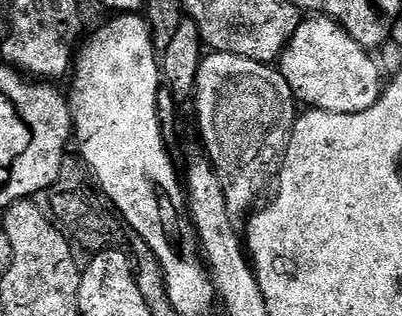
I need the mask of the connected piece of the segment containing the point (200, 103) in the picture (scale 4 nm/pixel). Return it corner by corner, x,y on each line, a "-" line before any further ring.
222,51
206,54
202,58
197,74
196,99
197,121
201,125
201,139
205,142
203,151
223,185
227,213
234,221
244,220
258,206
257,198
265,190
270,190
271,177
276,176
285,157
289,138
293,136
293,127
297,123
298,100
276,66

